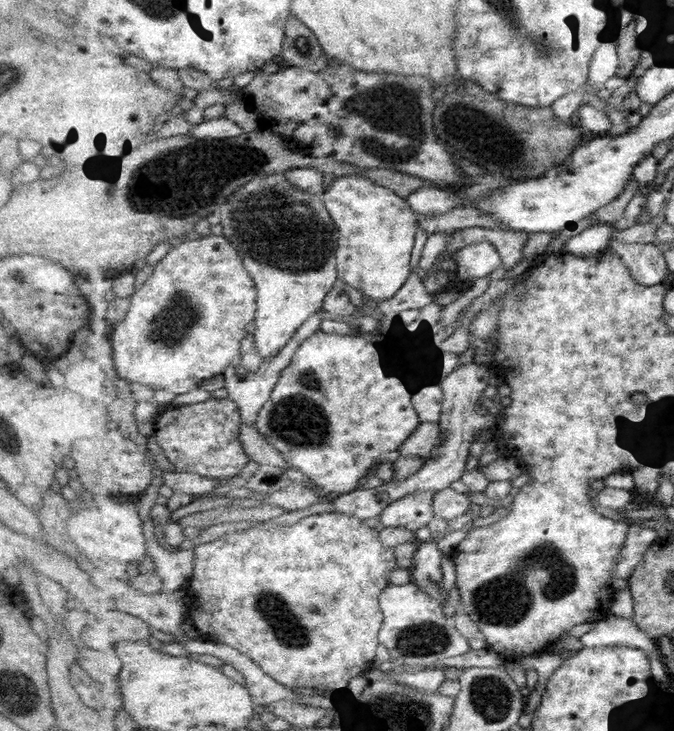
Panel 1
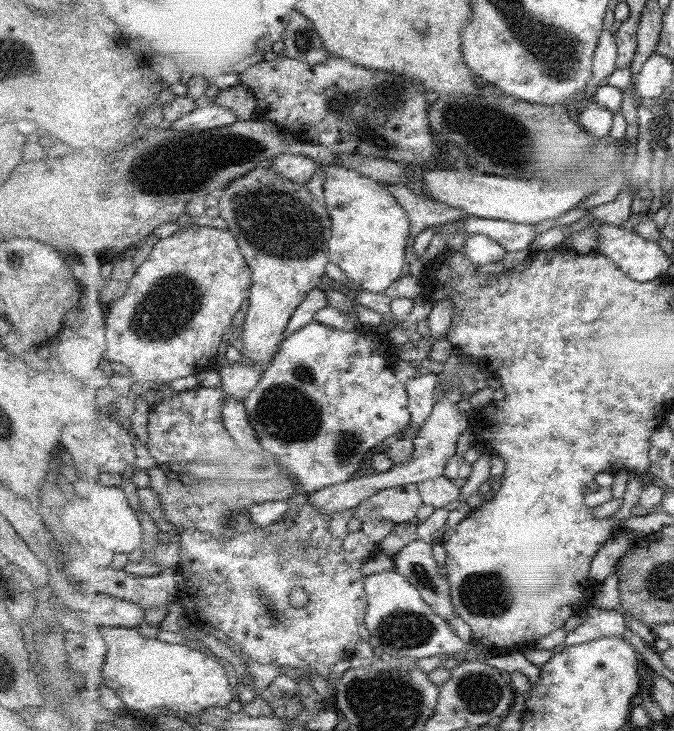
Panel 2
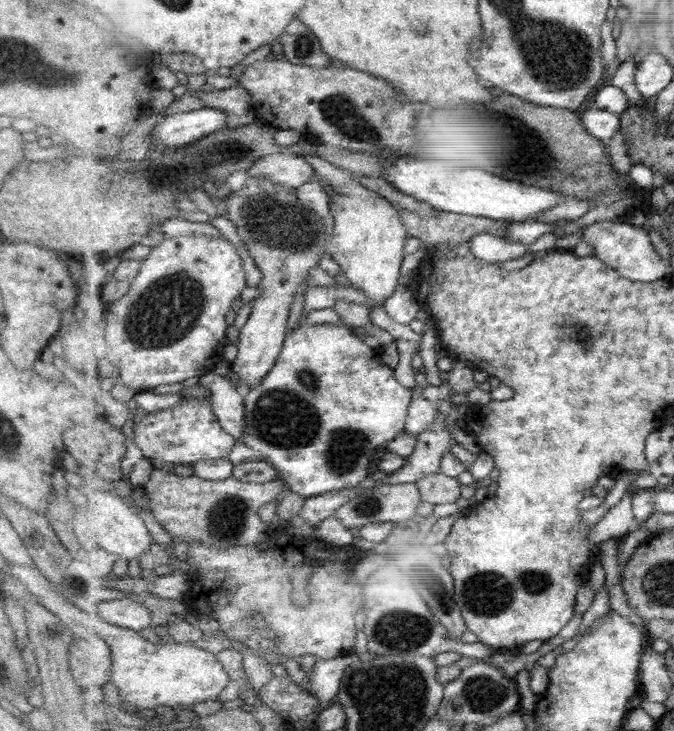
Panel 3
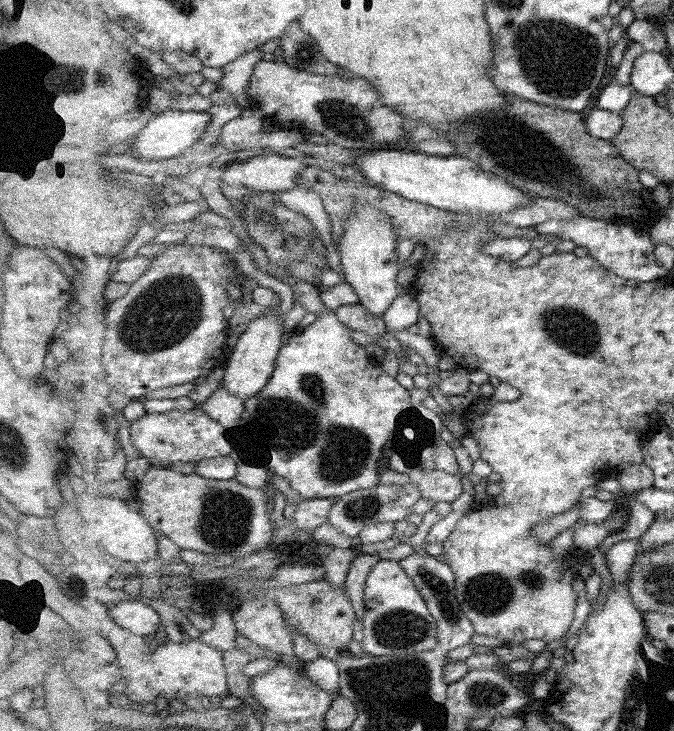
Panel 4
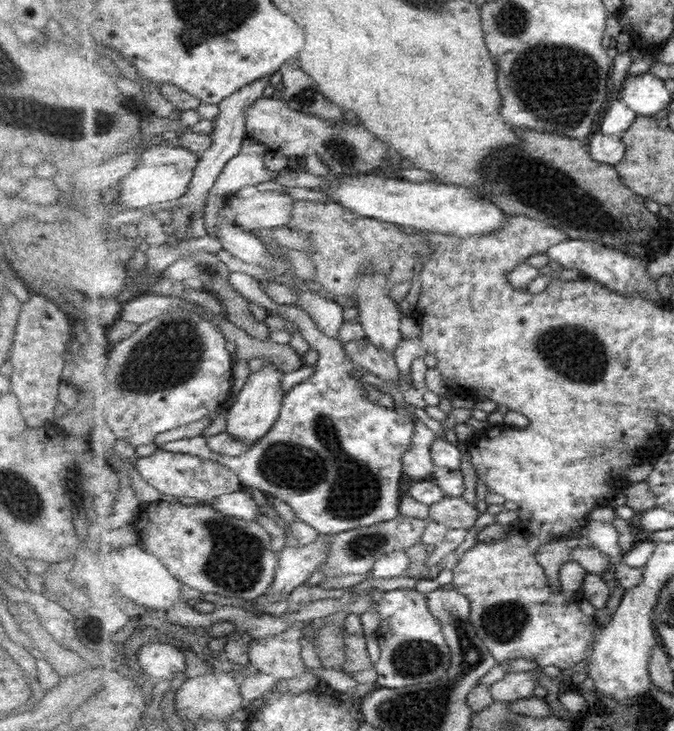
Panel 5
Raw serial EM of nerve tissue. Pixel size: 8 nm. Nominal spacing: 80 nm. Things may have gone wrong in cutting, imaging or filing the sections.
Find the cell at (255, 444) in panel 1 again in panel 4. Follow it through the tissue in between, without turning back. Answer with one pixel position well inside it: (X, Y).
(229, 410)

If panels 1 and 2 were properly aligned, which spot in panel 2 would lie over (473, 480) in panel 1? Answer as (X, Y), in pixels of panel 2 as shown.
(462, 472)

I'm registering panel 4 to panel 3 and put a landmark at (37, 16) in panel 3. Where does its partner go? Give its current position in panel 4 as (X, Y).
(37, 16)

